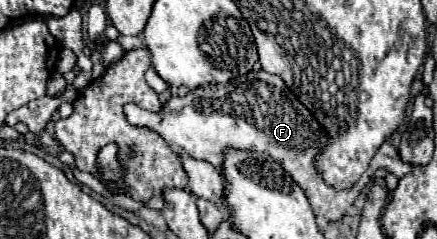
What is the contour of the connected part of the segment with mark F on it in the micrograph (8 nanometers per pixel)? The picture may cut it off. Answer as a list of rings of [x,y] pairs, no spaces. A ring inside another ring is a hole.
[[[249,71],[237,79],[231,79],[225,85],[203,85],[197,91],[187,93],[185,97],[171,97],[163,103],[161,111],[151,113],[133,103],[125,105],[125,115],[129,123],[139,127],[149,127],[157,131],[173,153],[179,157],[193,157],[209,161],[213,167],[221,167],[225,159],[225,149],[241,149],[241,151],[257,151],[271,155],[305,191],[313,213],[325,217],[327,221],[339,221],[345,211],[359,197],[363,187],[369,183],[371,175],[379,167],[387,167],[399,179],[407,175],[413,167],[409,163],[401,163],[397,149],[387,139],[375,157],[371,159],[367,171],[359,177],[359,181],[349,189],[335,189],[323,181],[315,167],[315,159],[327,147],[327,133],[321,123],[311,115],[311,111],[295,97],[295,93],[285,85],[279,75],[271,75],[261,71]],[[311,117],[313,117],[313,141],[311,141]]]

